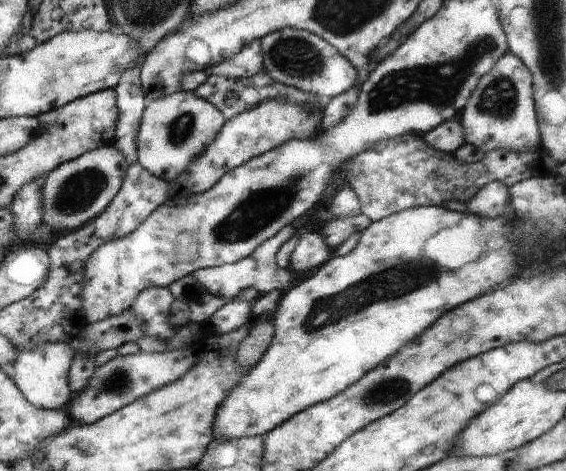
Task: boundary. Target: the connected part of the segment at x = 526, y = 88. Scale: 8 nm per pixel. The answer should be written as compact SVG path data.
M504 52L494 68L478 80L461 111L460 122L465 131L465 143L480 148L484 153L496 148L534 152L541 140L532 82L530 70L514 54Z

